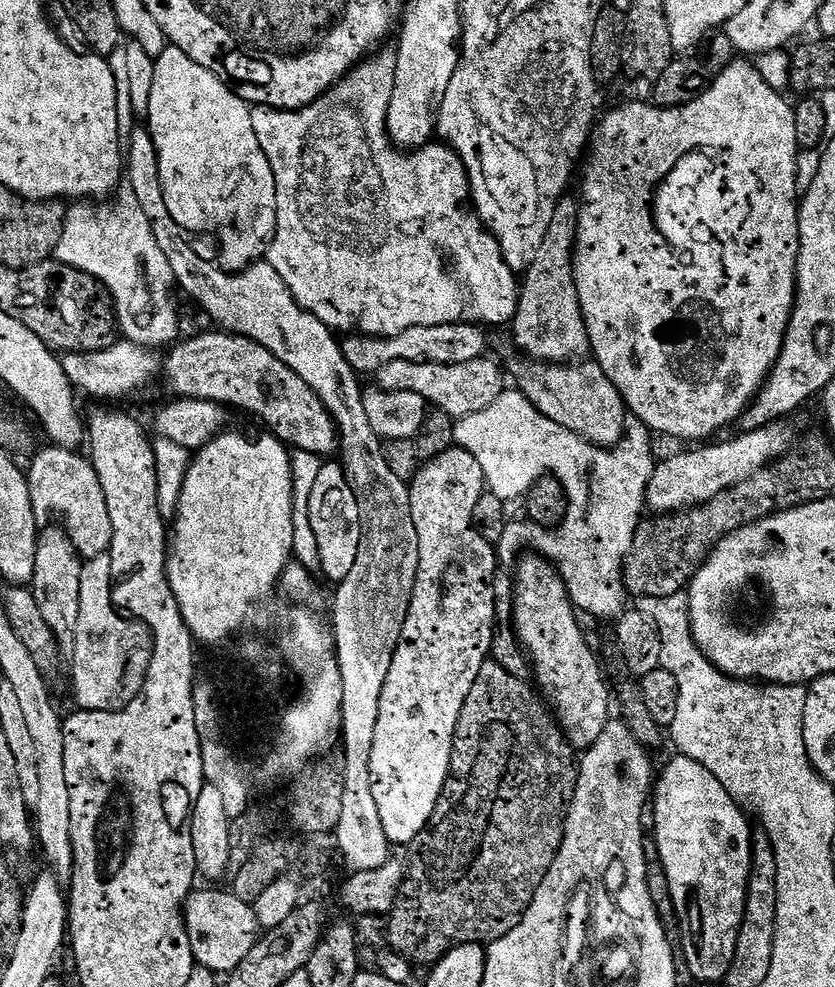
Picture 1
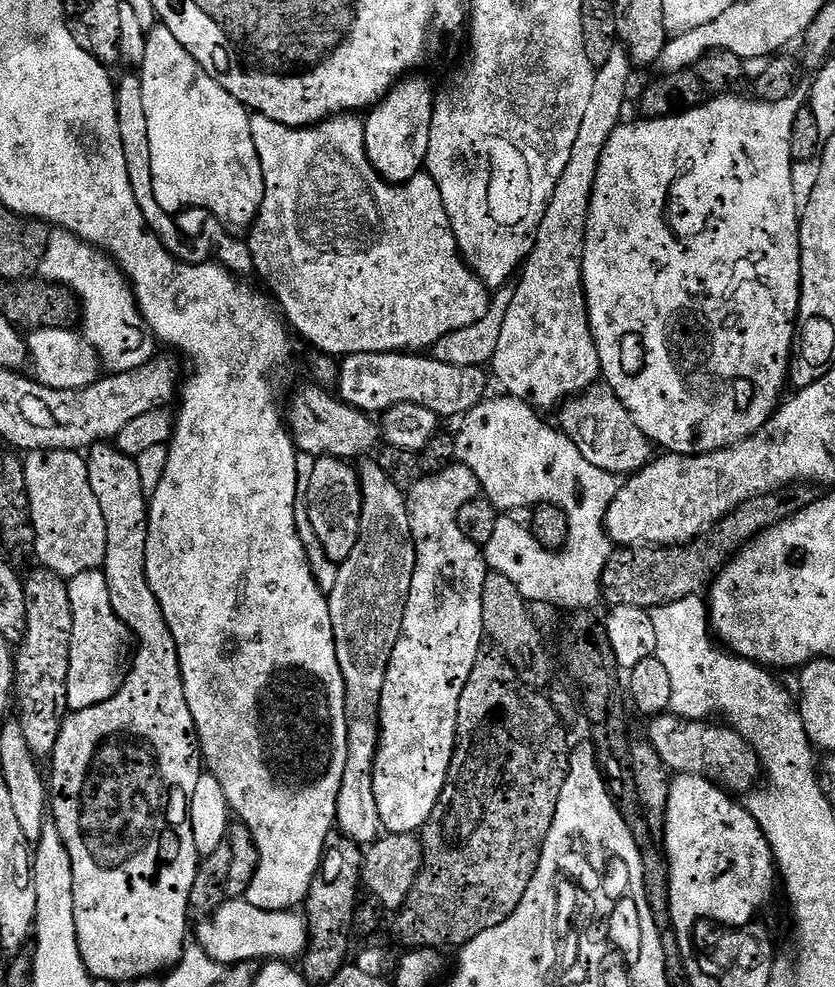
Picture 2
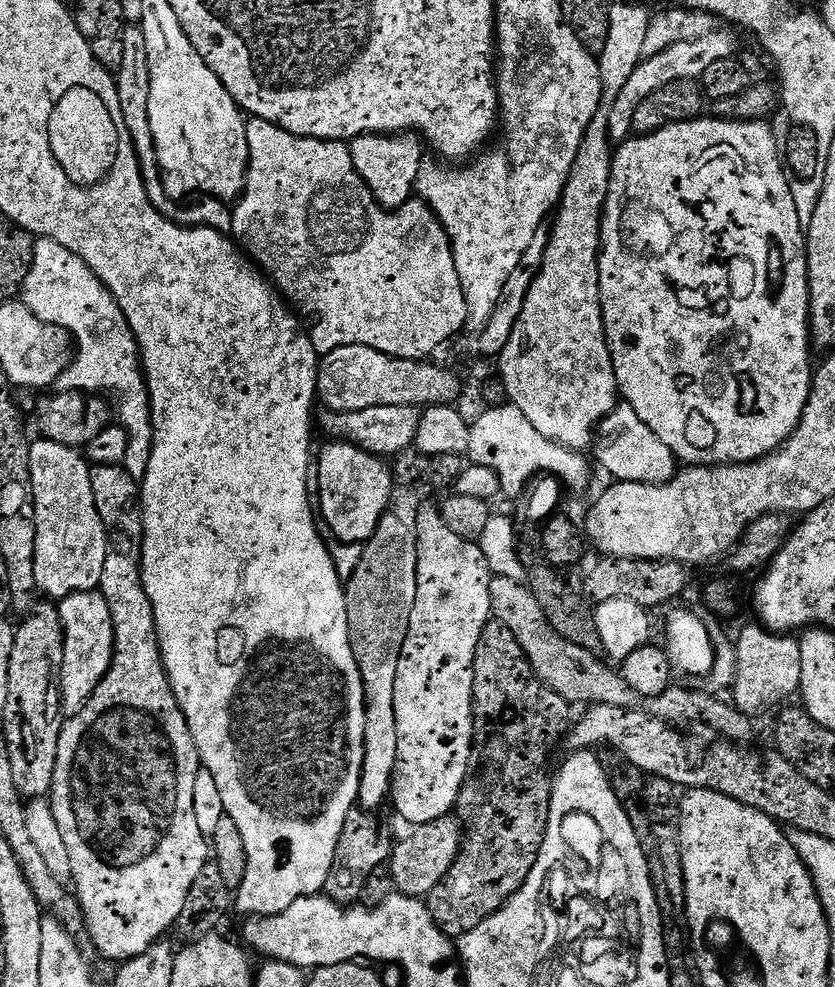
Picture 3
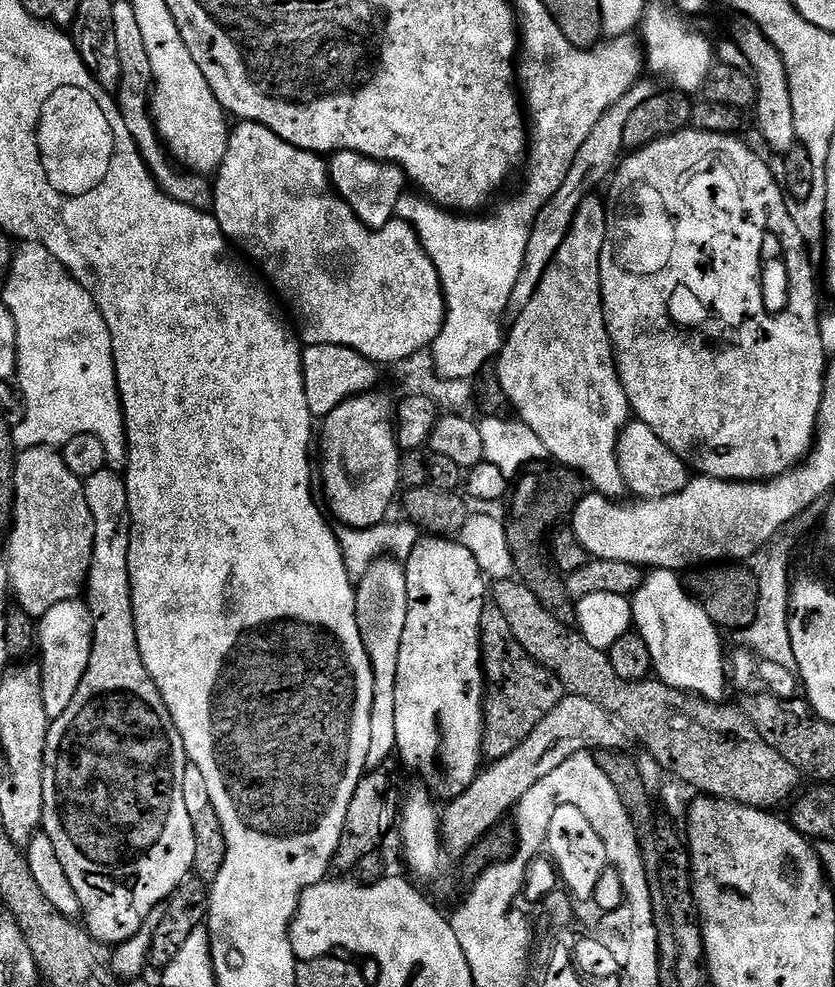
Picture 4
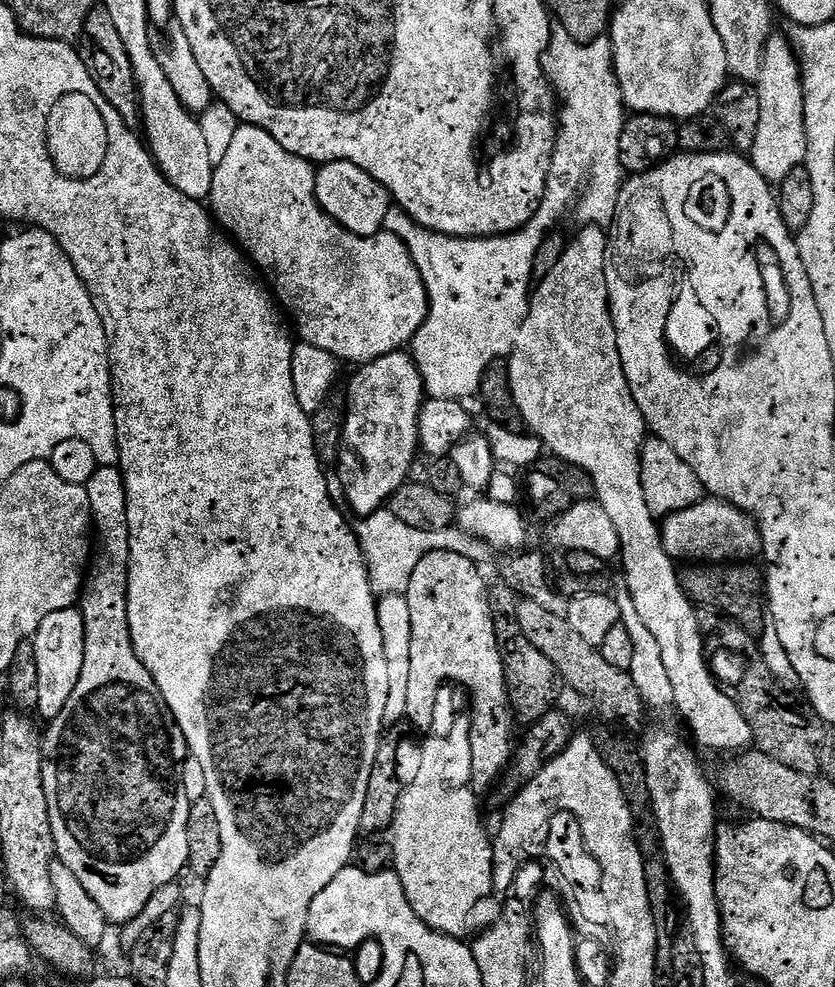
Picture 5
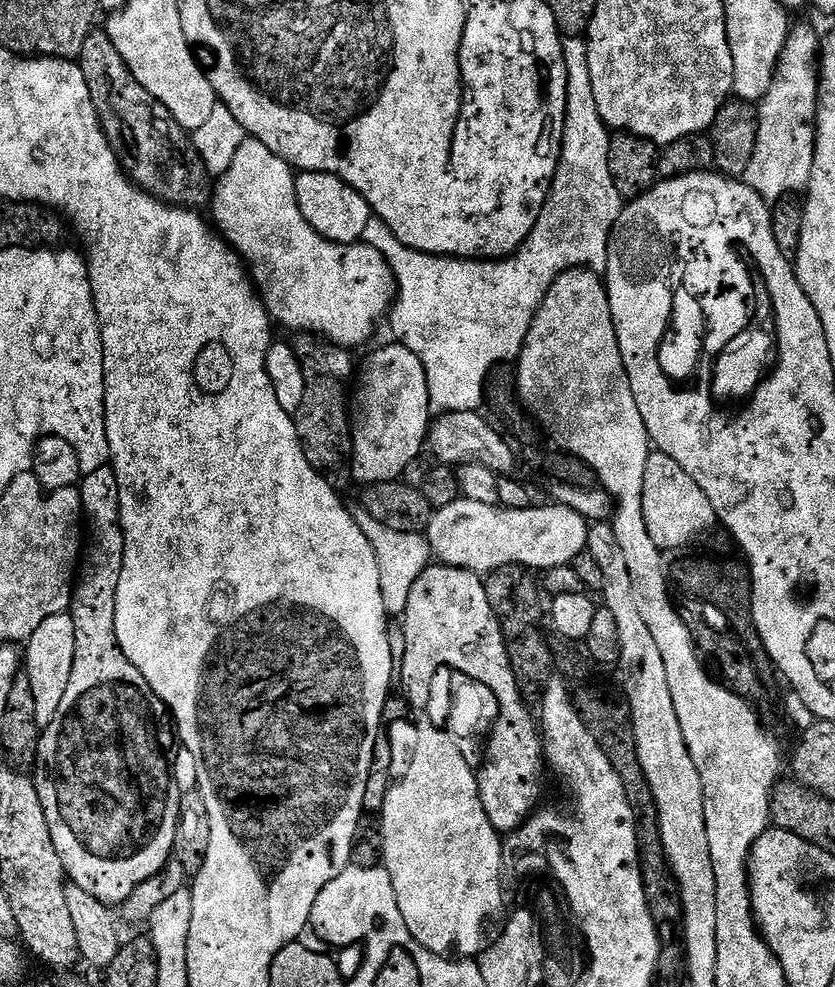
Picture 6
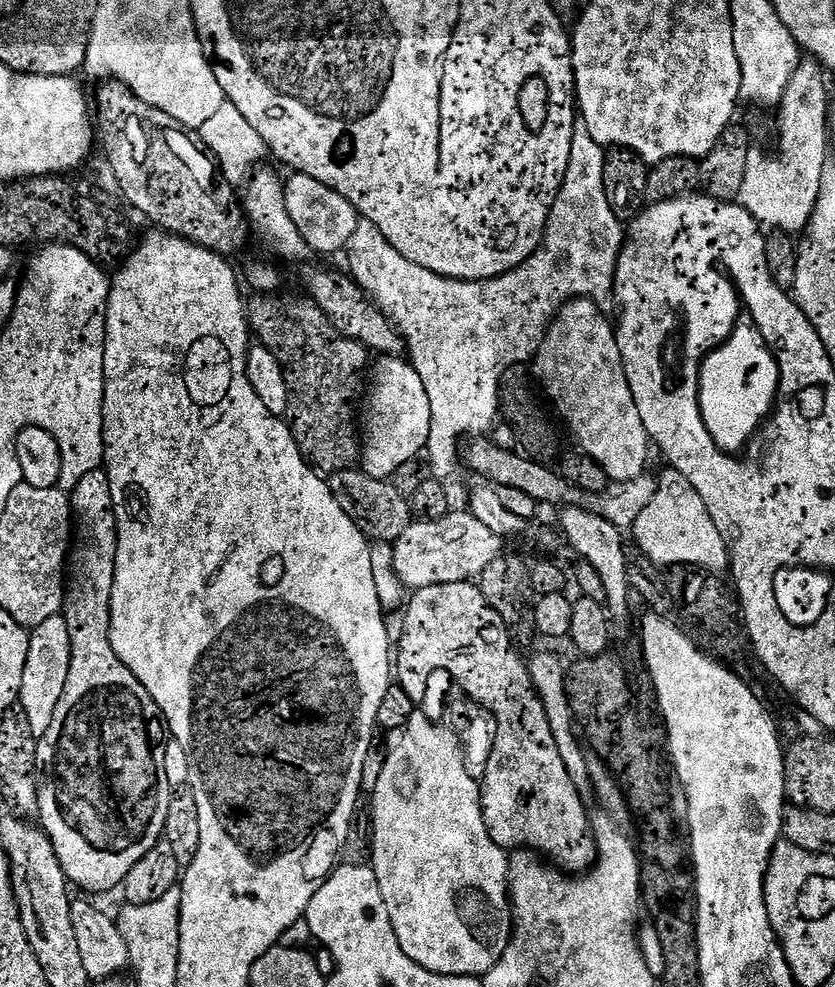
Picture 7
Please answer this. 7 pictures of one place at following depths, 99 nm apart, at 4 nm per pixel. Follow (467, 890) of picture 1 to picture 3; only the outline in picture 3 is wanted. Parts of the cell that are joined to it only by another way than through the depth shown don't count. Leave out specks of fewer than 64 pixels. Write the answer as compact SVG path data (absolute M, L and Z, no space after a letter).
M489 627L480 635L472 663L470 697L472 756L476 759L477 772L460 785L455 807L463 828L460 852L448 875L436 888L436 908L434 904L431 909L432 919L452 938L463 936L517 895L515 892L532 868L528 855L532 851L535 853L542 844L540 819L545 819L550 789L550 772L548 776L544 769L548 764L548 735L555 724L563 722L570 705L529 675L522 664L520 669L519 663L509 637L502 634L499 627Z

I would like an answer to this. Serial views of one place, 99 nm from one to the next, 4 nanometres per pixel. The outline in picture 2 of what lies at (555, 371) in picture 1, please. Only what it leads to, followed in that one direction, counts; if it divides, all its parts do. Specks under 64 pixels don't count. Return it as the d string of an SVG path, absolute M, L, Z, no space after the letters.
M592 384L580 395L565 400L559 412L559 427L564 435L571 438L574 446L578 446L583 458L591 465L613 474L635 474L653 459L652 441L646 434L642 434L609 384Z

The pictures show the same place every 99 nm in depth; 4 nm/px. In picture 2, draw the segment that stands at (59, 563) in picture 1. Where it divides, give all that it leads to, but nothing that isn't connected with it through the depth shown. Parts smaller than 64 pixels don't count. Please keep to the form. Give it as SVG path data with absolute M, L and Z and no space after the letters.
M37 567L37 572L27 574L23 581L26 596L26 620L27 628L23 639L18 645L15 653L16 682L15 691L18 693L18 704L20 700L20 713L18 719L24 727L24 733L28 739L28 745L32 753L37 757L47 757L52 748L58 742L60 727L64 724L66 709L68 708L68 675L70 674L70 642L72 641L72 607L70 606L70 594L63 576L55 576L47 568Z

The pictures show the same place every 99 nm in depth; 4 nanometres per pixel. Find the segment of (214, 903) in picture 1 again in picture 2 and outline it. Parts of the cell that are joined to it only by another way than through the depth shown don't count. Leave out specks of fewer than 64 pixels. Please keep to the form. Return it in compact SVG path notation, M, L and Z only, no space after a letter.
M247 898L227 899L194 928L198 944L223 966L249 962L292 962L303 957L308 946L308 926L299 911L271 912L254 906Z

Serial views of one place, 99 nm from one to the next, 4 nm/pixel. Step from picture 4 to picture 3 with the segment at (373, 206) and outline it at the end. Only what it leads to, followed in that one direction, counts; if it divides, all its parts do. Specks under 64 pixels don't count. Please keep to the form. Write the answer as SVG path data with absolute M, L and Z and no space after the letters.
M373 134L358 136L351 141L352 168L360 180L372 191L379 207L395 210L413 199L418 170L422 163L420 156L421 139L414 134Z

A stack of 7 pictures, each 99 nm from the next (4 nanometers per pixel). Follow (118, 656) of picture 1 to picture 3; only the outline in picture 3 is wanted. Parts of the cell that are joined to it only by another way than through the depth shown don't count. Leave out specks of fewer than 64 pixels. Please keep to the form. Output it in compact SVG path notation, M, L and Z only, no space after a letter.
M99 591L76 592L59 601L64 650L58 661L58 700L65 717L72 716L87 702L112 664L112 620L108 603Z

